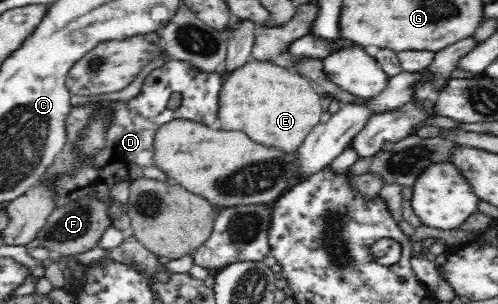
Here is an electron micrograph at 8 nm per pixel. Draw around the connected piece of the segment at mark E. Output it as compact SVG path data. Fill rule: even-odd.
M250 60L226 77L219 92L217 118L220 128L226 132L243 132L256 144L292 154L297 152L312 128L326 118L320 102L323 95L298 71L272 65L268 61Z

